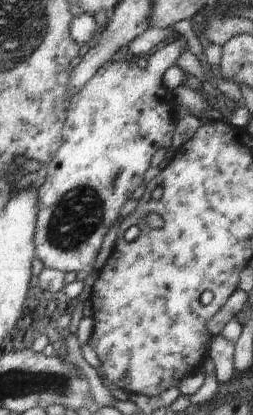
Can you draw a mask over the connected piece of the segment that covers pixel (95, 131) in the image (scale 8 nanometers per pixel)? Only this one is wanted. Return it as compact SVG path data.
M177 36L173 43L160 49L153 56L148 57L150 66L146 70L142 70L138 67L137 58L128 56L124 57L122 61L110 60L105 62L97 71L96 74L71 98L70 106L67 112L67 117L61 130L62 133L62 144L56 153L56 156L49 162L47 167L47 176L44 183L38 190L39 201L37 202L37 225L34 235L35 254L40 260L42 260L46 268L65 272L92 272L94 261L100 246L102 246L102 240L110 227L115 223L117 218L120 216L120 208L124 206L124 202L130 198L130 194L142 185L144 180L144 173L150 168L150 160L152 156L156 154L159 148L165 150L171 148L171 138L175 129L175 97L173 91L164 88L162 84L162 73L171 66L176 65L177 58L181 52L184 52L187 47L186 39L183 36Z

